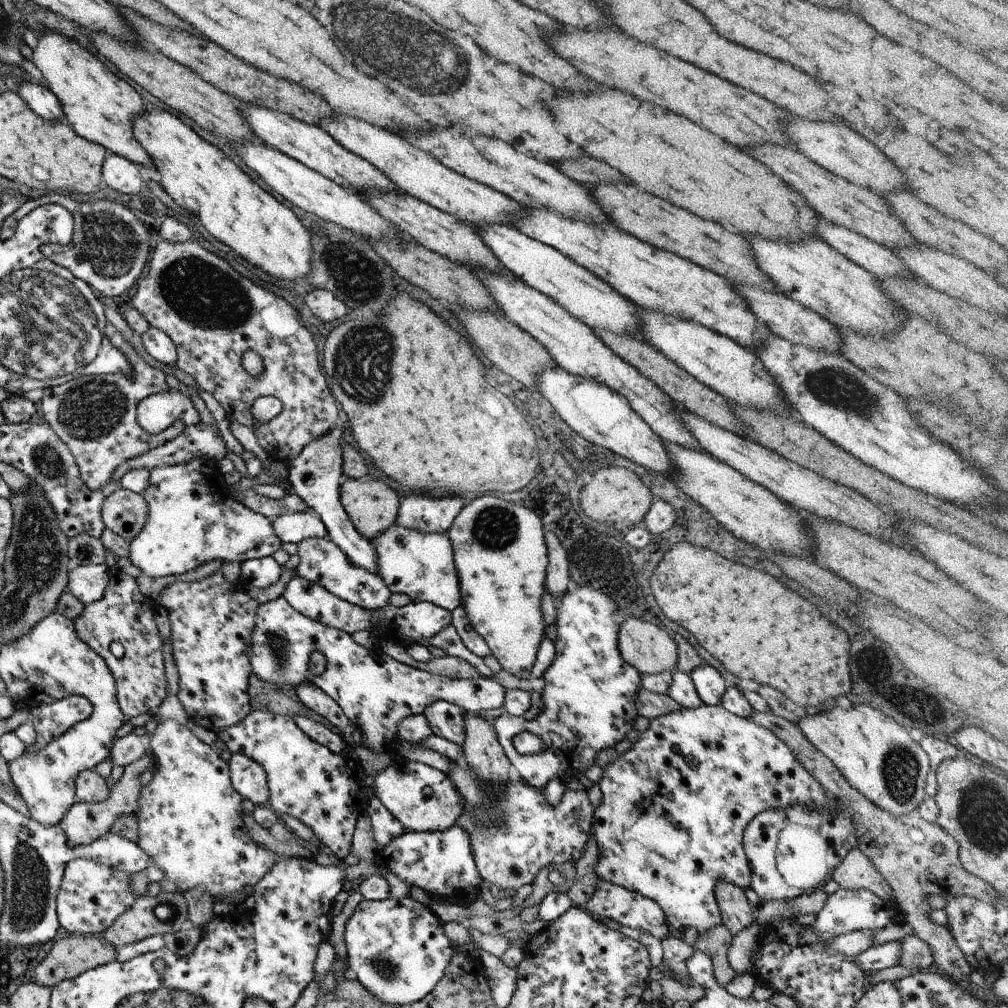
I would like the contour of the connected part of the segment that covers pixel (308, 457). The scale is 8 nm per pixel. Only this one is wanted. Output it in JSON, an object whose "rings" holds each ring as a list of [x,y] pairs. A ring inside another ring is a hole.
{"rings":[[[333,425],[323,436],[309,441],[295,458],[287,463],[286,479],[290,482],[291,492],[295,493],[307,506],[315,512],[324,524],[327,538],[333,541],[356,567],[376,572],[375,551],[369,541],[361,536],[344,513],[339,500],[339,480],[342,474],[342,428]]]}

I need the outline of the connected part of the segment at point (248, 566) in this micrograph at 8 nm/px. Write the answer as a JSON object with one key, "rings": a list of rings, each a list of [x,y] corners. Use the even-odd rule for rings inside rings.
{"rings":[[[269,555],[257,559],[247,559],[240,564],[241,584],[248,589],[265,588],[276,583],[280,577],[281,567]]]}

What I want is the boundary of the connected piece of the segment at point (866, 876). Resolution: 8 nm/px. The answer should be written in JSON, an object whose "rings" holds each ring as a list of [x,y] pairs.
{"rings":[[[858,848],[847,852],[845,858],[832,870],[831,879],[845,890],[863,889],[884,901],[894,900],[887,881]]]}

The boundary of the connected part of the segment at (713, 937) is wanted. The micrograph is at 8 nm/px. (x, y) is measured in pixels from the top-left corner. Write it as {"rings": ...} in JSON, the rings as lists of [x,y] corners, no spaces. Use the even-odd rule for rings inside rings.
{"rings":[[[719,922],[699,933],[692,946],[710,958],[713,976],[723,988],[736,975],[726,957],[731,939],[732,934]]]}

